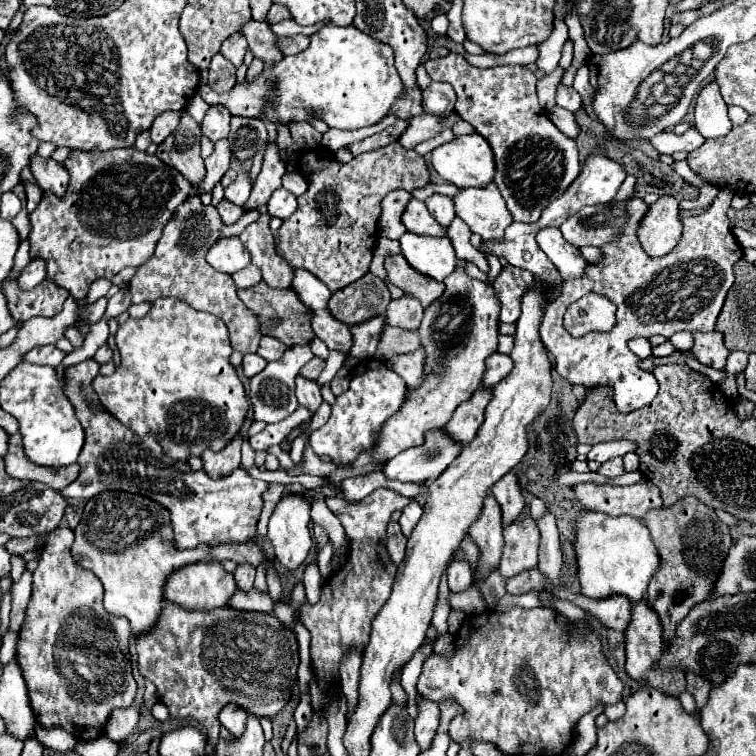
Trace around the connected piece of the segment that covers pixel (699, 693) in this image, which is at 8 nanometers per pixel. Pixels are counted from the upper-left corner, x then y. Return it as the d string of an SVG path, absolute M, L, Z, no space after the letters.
M690 671L686 673L686 681L688 681L688 691L690 691L690 693L694 695L694 699L696 699L698 709L702 709L702 707L706 705L706 701L708 701L712 683L710 683L708 679L696 675L696 673L690 673Z

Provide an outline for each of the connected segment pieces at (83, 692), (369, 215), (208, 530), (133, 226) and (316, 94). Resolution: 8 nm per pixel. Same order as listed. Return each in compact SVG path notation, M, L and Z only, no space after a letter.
M54 529L34 571L32 599L20 629L16 661L22 669L30 707L42 727L62 727L78 741L92 741L104 733L114 709L126 709L136 695L130 667L130 625L122 617L108 617L102 609L100 581L72 565L72 529Z
M396 143L380 147L378 151L362 153L362 157L354 157L350 163L338 163L336 159L322 159L318 153L302 153L298 157L298 169L308 179L308 189L298 197L298 209L292 217L284 219L280 227L280 251L292 267L300 267L316 275L328 289L334 293L344 289L346 285L358 281L368 273L372 261L372 249L378 239L378 217L380 217L380 201L386 193L394 189L412 191L416 187L424 187L428 183L428 169L424 157L414 149L404 149Z
M94 359L64 369L62 391L84 427L86 441L78 457L80 475L62 491L62 495L90 499L102 491L118 489L150 497L170 511L170 523L174 529L172 543L176 549L196 549L198 545L216 547L230 541L246 543L256 533L256 523L264 505L262 493L268 483L250 477L242 469L234 469L220 479L210 479L204 469L192 471L186 461L176 461L162 453L160 443L152 435L136 435L100 405L98 395L92 389L98 369L100 365Z
M132 147L112 151L74 149L62 165L70 173L66 193L62 197L44 193L38 207L30 213L30 257L44 259L46 279L66 289L74 301L80 301L86 297L90 283L98 277L112 279L124 267L140 267L152 257L166 221L170 221L176 207L192 195L192 185L180 175L180 171L160 161L156 155L148 155Z
M326 25L310 37L308 49L282 57L274 65L264 65L254 81L244 79L228 93L216 93L204 85L200 95L208 105L226 107L234 117L266 117L274 125L290 125L302 121L302 113L306 113L326 121L328 127L352 131L386 117L402 91L402 81L388 45L380 45L380 41L354 25Z

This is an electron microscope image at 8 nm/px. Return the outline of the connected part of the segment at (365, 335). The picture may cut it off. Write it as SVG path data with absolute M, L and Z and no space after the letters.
M376 317L376 321L366 321L366 325L350 327L354 335L354 345L350 355L356 359L370 359L376 349L376 337L380 337L380 329L384 327L384 317Z

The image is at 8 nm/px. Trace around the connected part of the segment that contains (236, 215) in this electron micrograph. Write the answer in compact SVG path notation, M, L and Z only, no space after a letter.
M222 199L218 203L218 213L220 213L220 219L222 219L224 225L232 225L232 223L236 223L244 215L244 209L236 207L236 205L230 205L230 201Z

